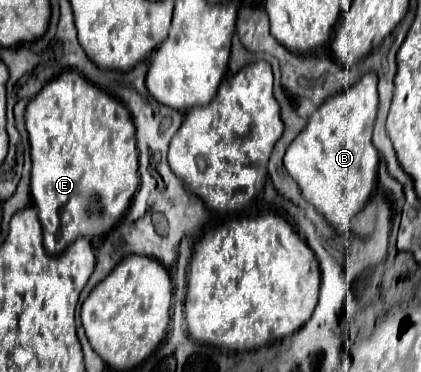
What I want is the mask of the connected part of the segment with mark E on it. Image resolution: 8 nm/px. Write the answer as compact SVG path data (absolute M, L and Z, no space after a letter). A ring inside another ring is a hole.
M66 70L30 100L26 108L26 130L32 156L30 190L44 230L44 250L50 256L56 256L80 236L96 238L110 232L126 214L134 192L138 190L136 128L128 108L80 74Z

